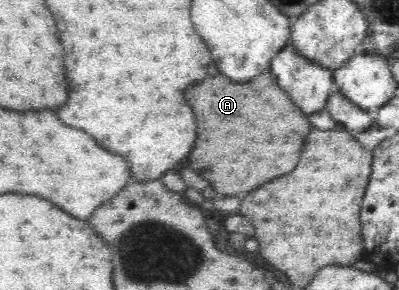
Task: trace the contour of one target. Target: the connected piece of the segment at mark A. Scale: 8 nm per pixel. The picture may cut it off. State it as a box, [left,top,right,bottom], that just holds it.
[186,72,310,192]

